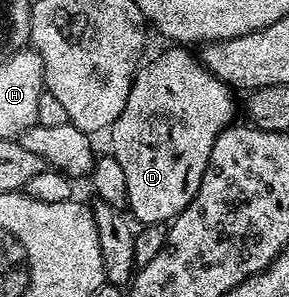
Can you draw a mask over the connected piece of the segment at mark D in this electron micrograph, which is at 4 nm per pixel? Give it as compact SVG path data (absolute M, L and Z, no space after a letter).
M169 46L150 64L148 61L133 77L127 106L123 106L123 114L119 114L111 129L111 155L123 166L123 178L127 178L127 212L141 226L171 222L192 202L203 182L215 138L234 123L234 93L229 85L211 75L200 59L189 52L192 51L185 46Z

